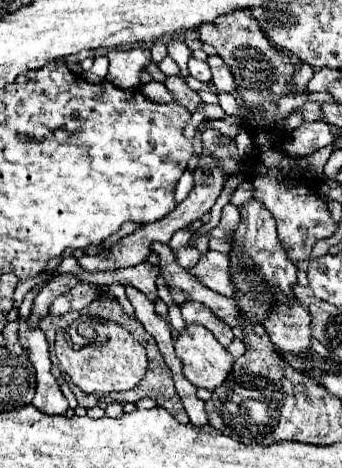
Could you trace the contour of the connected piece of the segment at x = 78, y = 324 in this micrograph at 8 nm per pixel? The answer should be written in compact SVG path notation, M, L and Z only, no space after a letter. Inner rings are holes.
M81 316L67 330L59 330L55 338L55 354L61 362L63 372L83 392L109 394L119 390L131 390L147 370L145 348L133 340L133 336L111 320L95 316ZM101 346L101 348L99 348Z

